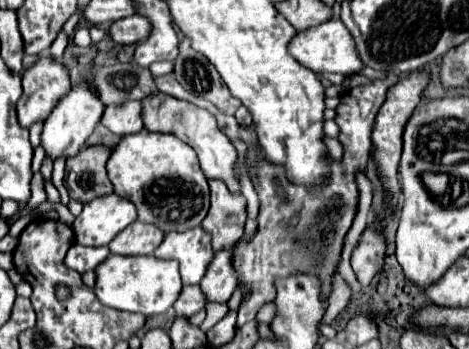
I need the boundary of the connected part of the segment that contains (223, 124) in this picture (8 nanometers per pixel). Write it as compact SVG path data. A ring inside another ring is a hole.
M387 74L383 80L371 80L369 84L355 86L347 92L345 100L335 108L335 122L339 126L339 142L343 144L343 160L331 162L331 182L323 186L323 190L307 190L307 186L295 186L287 182L287 174L283 174L283 166L271 166L263 158L261 146L257 144L255 124L241 126L235 116L223 114L219 108L211 106L211 102L201 98L191 98L189 102L211 112L223 134L233 140L243 140L247 144L247 174L255 186L259 196L259 214L257 214L257 232L251 240L239 240L233 248L233 268L239 278L239 288L245 290L245 296L237 314L237 328L249 320L255 320L259 308L267 302L275 300L275 278L289 274L317 274L321 282L323 300L331 294L331 278L339 266L341 250L345 244L345 236L353 224L359 204L359 188L355 182L357 172L365 172L369 152L371 152L371 128L373 120L385 102L387 90L397 82L397 76ZM367 102L367 112L361 108Z

